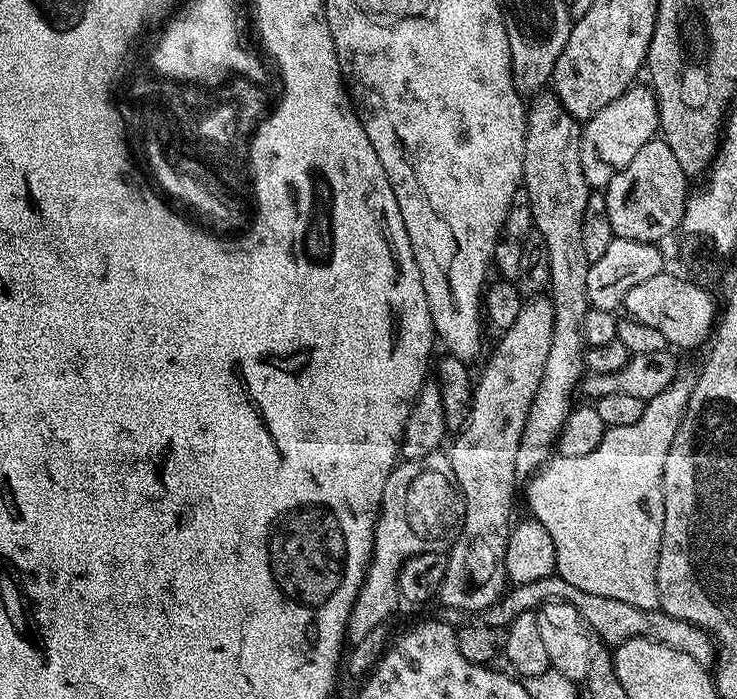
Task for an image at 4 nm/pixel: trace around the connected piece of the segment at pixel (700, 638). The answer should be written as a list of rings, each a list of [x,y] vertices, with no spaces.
[[[555,574],[546,578],[538,578],[534,582],[509,587],[500,599],[494,601],[486,611],[479,613],[478,620],[479,623],[491,628],[504,630],[514,622],[514,618],[518,618],[518,614],[535,612],[542,605],[553,602],[573,604],[578,610],[578,614],[582,614],[582,618],[586,618],[593,633],[603,643],[605,640],[605,645],[615,646],[634,638],[646,638],[658,642],[662,646],[682,650],[682,654],[690,654],[690,658],[694,658],[705,666],[711,665],[717,659],[717,645],[711,635],[705,629],[699,628],[697,624],[682,622],[682,618],[670,618],[670,614],[661,612],[659,608],[639,608],[630,606],[630,602],[618,602],[618,598],[606,598],[602,594],[578,590],[578,586],[570,586],[570,582],[566,582]]]

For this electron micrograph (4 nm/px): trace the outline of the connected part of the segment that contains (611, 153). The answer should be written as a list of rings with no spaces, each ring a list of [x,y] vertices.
[[[644,84],[632,85],[585,121],[581,127],[579,157],[588,186],[594,190],[606,188],[616,173],[626,168],[646,142],[655,139],[659,124],[656,96],[651,87]]]

